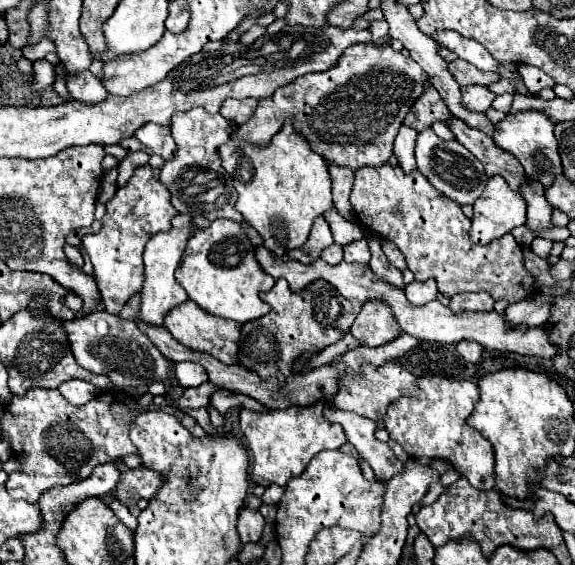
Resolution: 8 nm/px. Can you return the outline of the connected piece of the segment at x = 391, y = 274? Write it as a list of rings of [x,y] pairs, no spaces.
[[[369,240],[369,250],[371,250],[371,260],[369,266],[375,272],[375,276],[383,278],[389,284],[395,284],[397,288],[403,288],[403,274],[387,260],[387,256],[383,256],[383,250],[379,248],[379,244],[375,244],[375,240]]]

